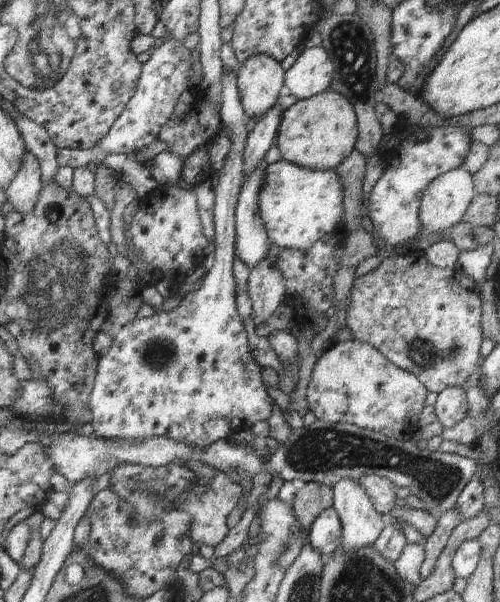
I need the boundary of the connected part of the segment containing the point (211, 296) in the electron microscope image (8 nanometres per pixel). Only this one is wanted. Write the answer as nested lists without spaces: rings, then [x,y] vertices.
[[[224,69],[222,92],[220,97],[220,119],[224,124],[227,124],[227,127],[230,129],[232,137],[229,139],[232,141],[232,144],[228,157],[224,162],[224,166],[219,171],[220,180],[215,192],[216,196],[213,206],[213,215],[216,251],[213,266],[211,267],[207,277],[205,277],[203,285],[201,285],[200,289],[189,293],[182,300],[181,304],[178,307],[175,307],[175,309],[163,311],[159,314],[156,313],[149,318],[135,318],[133,321],[127,322],[122,328],[116,329],[116,334],[112,339],[111,347],[103,357],[99,357],[98,359],[97,375],[94,379],[93,389],[91,390],[88,403],[89,409],[92,413],[92,420],[90,423],[93,425],[94,435],[103,440],[145,440],[148,437],[165,436],[178,442],[193,444],[196,448],[204,448],[205,446],[212,444],[214,441],[225,440],[227,435],[233,431],[237,432],[241,429],[250,429],[254,423],[257,423],[257,421],[267,421],[269,417],[271,417],[271,413],[273,413],[273,405],[276,403],[273,398],[269,398],[268,391],[261,382],[261,369],[259,369],[259,365],[255,363],[255,359],[253,359],[253,355],[251,355],[254,341],[246,333],[243,321],[237,312],[235,303],[236,281],[232,272],[233,257],[235,257],[234,245],[236,240],[234,209],[238,204],[238,195],[242,189],[242,179],[244,178],[242,174],[242,155],[246,139],[248,138],[248,132],[245,128],[248,117],[243,109],[241,98],[239,97],[239,85],[237,83],[239,75],[233,73],[234,72],[228,72],[227,69]]]

